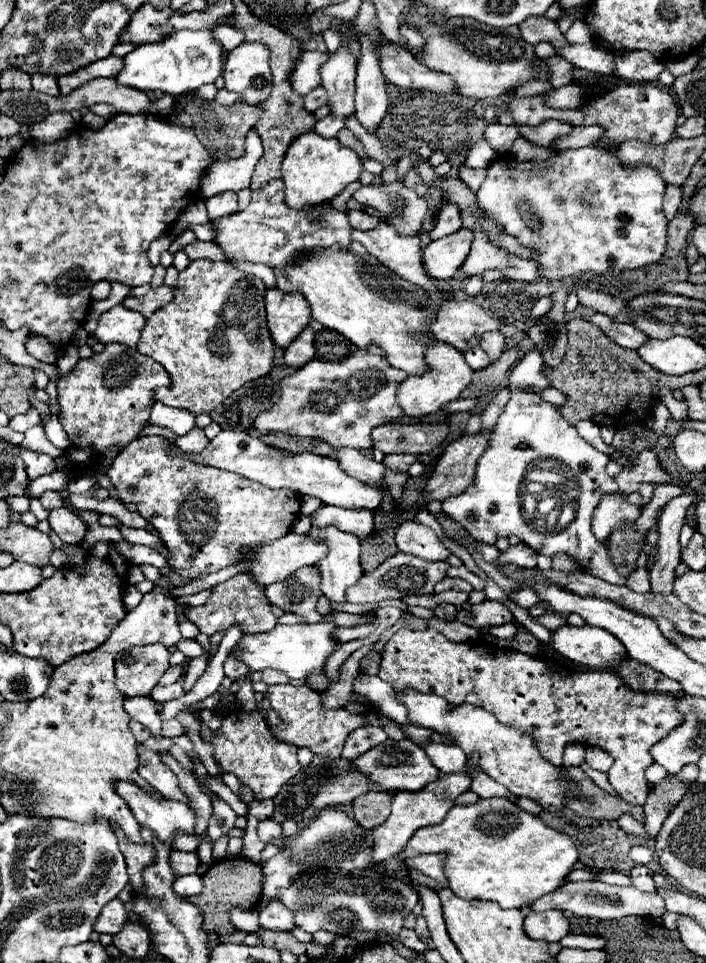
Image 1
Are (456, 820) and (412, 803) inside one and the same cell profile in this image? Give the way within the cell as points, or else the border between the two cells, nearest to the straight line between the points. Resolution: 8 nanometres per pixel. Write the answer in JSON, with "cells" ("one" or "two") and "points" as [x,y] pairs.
{"cells":"two","points":[[380,867],[382,862],[402,855],[402,852],[406,851],[410,838],[420,828],[441,824],[442,820],[446,819],[448,812],[455,805]]}

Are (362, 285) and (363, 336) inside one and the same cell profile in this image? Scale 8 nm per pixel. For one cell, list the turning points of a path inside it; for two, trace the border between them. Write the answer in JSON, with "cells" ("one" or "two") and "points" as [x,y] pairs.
{"cells":"one","points":[[357,311]]}

